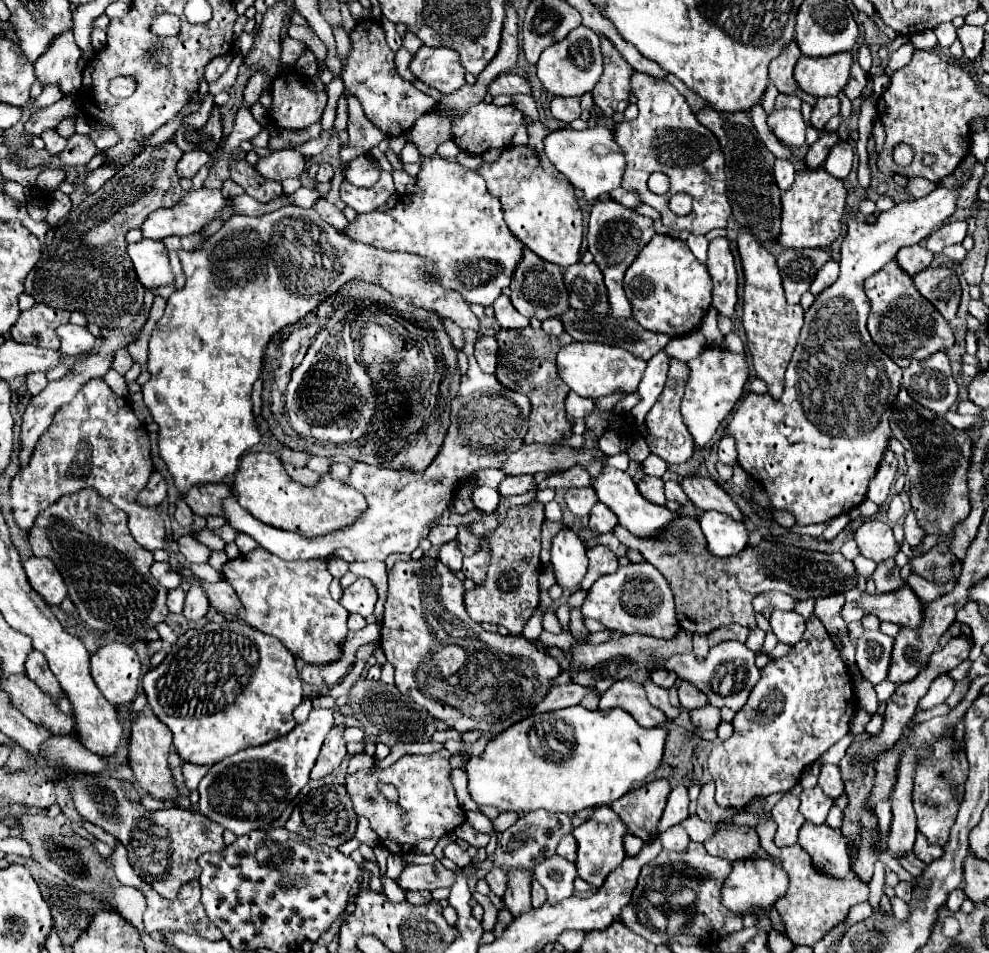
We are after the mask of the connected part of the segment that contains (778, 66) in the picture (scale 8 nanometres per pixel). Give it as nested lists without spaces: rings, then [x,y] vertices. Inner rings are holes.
[[[792,40],[790,46],[770,62],[770,80],[774,82],[774,86],[778,88],[778,92],[782,94],[792,94],[792,96],[798,96],[800,100],[808,102],[810,106],[816,106],[816,98],[802,92],[800,86],[796,84],[794,80],[794,66],[800,58],[800,50],[798,50],[798,44]]]

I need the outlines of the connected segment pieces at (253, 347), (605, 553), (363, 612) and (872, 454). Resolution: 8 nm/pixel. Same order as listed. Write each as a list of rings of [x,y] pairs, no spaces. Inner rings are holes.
[[[284,206],[266,216],[234,216],[226,222],[202,250],[178,252],[186,286],[174,292],[166,304],[164,316],[158,320],[150,338],[148,372],[152,378],[144,384],[144,402],[160,426],[158,448],[170,474],[176,480],[180,494],[198,482],[222,482],[236,472],[240,456],[258,444],[260,434],[252,416],[252,384],[258,380],[262,356],[268,340],[288,324],[296,324],[308,312],[336,292],[352,278],[378,282],[394,296],[406,298],[416,306],[434,310],[444,318],[454,320],[460,328],[480,332],[480,320],[464,302],[462,294],[444,288],[436,282],[436,274],[428,270],[426,258],[406,252],[386,252],[362,242],[346,238],[332,224],[324,222],[318,210]]]
[[[608,546],[590,548],[588,550],[588,558],[590,558],[590,568],[588,568],[586,578],[582,580],[582,588],[584,590],[588,590],[600,576],[612,574],[614,570],[618,570],[618,558]]]
[[[358,578],[352,586],[344,588],[344,594],[340,598],[340,604],[348,612],[356,612],[360,616],[370,616],[374,614],[374,604],[376,604],[376,590],[368,578]]]
[[[960,164],[952,176],[956,180],[954,188],[936,186],[936,190],[924,198],[894,204],[894,208],[880,212],[874,224],[858,224],[854,218],[846,222],[848,232],[842,242],[840,276],[830,288],[818,294],[814,304],[806,310],[806,322],[786,370],[782,398],[772,400],[770,394],[750,392],[722,432],[724,436],[732,436],[736,440],[738,464],[766,488],[770,504],[776,510],[792,512],[800,526],[828,522],[856,508],[866,498],[868,484],[888,448],[888,420],[894,408],[892,402],[900,390],[902,368],[894,366],[894,362],[874,344],[866,330],[870,302],[864,294],[864,280],[890,262],[900,248],[920,244],[956,212],[956,202],[960,198],[958,190],[972,178],[972,168],[964,168]]]

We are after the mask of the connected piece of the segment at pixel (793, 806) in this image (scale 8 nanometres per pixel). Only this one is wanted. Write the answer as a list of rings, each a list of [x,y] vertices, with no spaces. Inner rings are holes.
[[[786,796],[772,808],[772,820],[778,824],[778,832],[774,836],[776,846],[794,846],[798,838],[798,830],[806,822],[798,812],[798,798]]]

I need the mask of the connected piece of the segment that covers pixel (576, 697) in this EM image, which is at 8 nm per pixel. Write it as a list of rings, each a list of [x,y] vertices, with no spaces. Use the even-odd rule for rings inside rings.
[[[568,684],[568,686],[554,686],[548,696],[534,708],[536,712],[550,712],[550,710],[558,710],[558,708],[568,708],[574,704],[580,704],[584,696],[588,694],[596,694],[598,690],[594,688],[586,688],[586,686],[578,686],[578,684]]]

